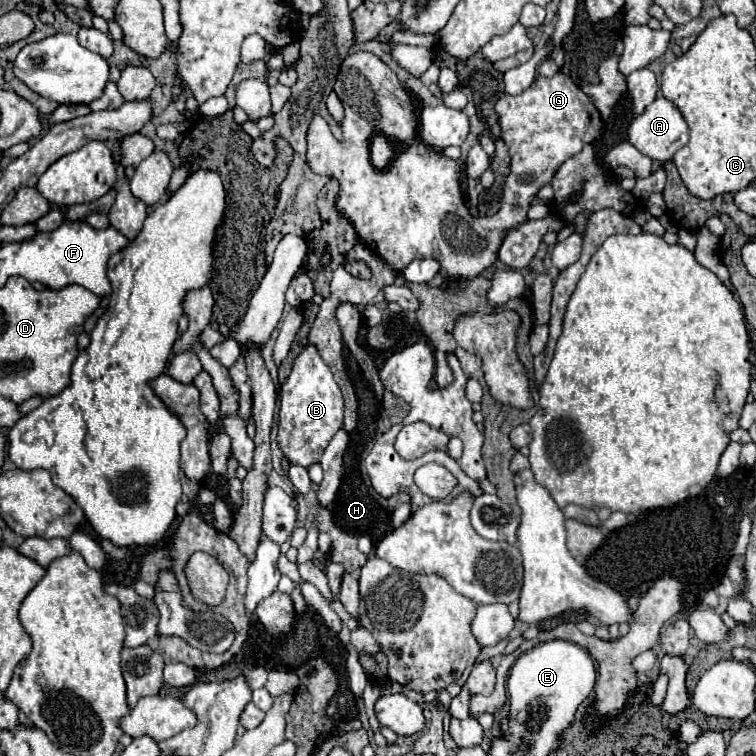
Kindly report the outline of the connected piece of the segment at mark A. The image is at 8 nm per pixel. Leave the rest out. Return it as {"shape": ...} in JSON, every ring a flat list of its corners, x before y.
{"shape":[[659,95,651,105,645,107,641,115,635,117,635,121,629,127,629,143,635,145,643,155,651,157,653,161,671,161,671,157,689,141,689,127,681,115,681,111,675,107,673,101]]}

